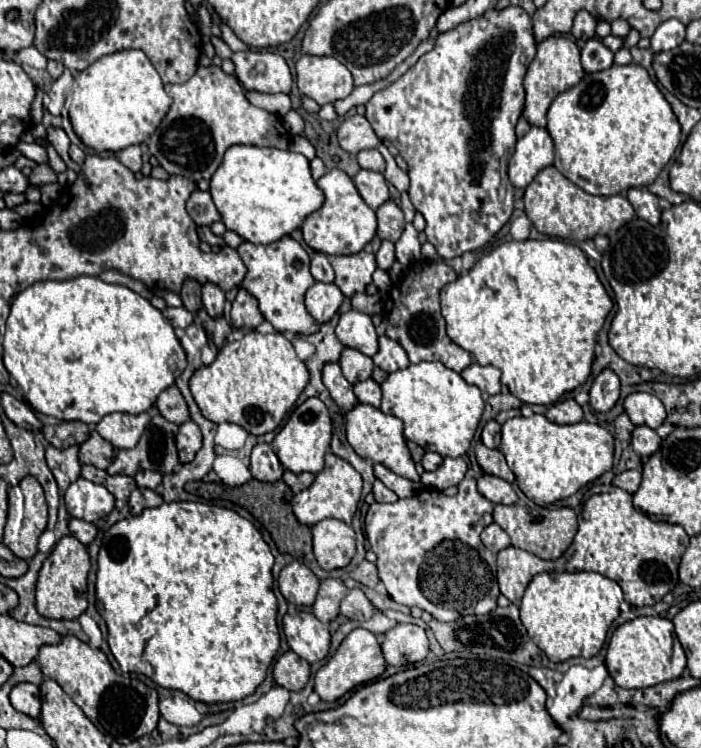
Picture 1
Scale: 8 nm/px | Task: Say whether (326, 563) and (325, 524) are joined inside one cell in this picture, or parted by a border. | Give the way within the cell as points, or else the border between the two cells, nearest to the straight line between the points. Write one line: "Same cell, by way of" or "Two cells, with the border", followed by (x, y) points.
Same cell, by way of (320, 541)

